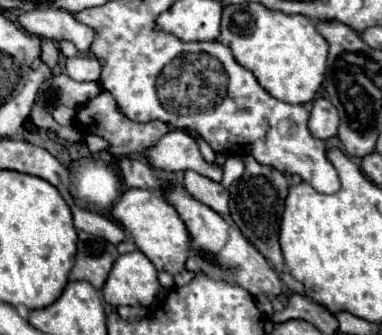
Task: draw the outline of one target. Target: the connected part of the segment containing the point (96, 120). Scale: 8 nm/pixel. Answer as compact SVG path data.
M102 91L98 97L88 99L86 105L82 105L76 115L74 115L74 123L76 127L84 133L84 135L98 135L102 139L108 141L108 153L114 157L122 157L122 155L134 155L134 153L142 153L146 147L154 145L160 135L166 135L170 129L166 123L162 121L150 121L150 123L134 123L130 119L126 119L118 107L114 107L114 97L108 91Z

